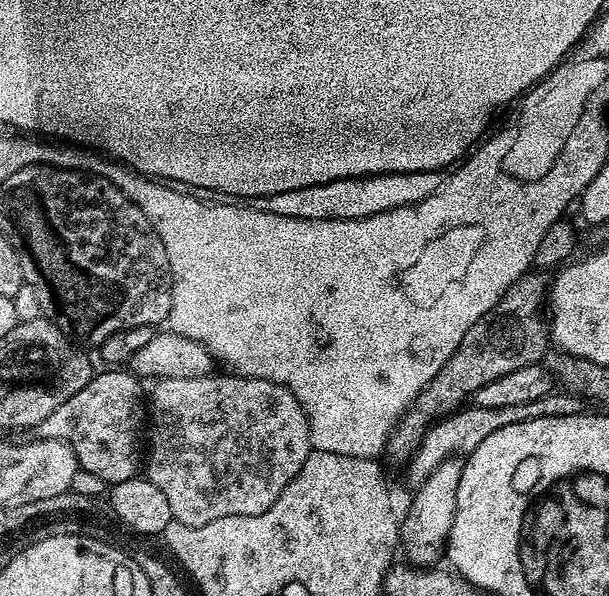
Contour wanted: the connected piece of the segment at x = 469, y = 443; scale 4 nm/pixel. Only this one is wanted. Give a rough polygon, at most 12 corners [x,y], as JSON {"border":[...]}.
{"border":[[552,391],[505,409],[472,406],[432,422],[411,458],[417,488],[452,457],[466,457],[510,423],[584,414],[586,402]]}

